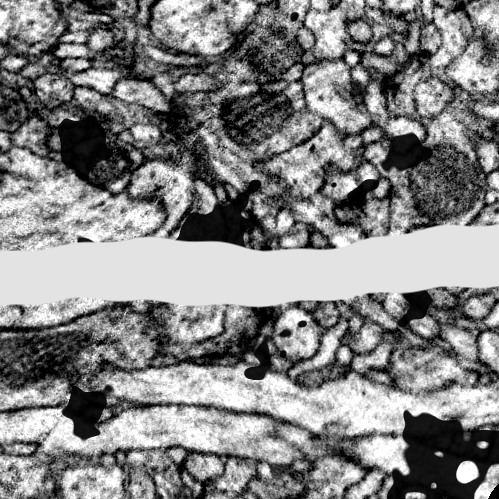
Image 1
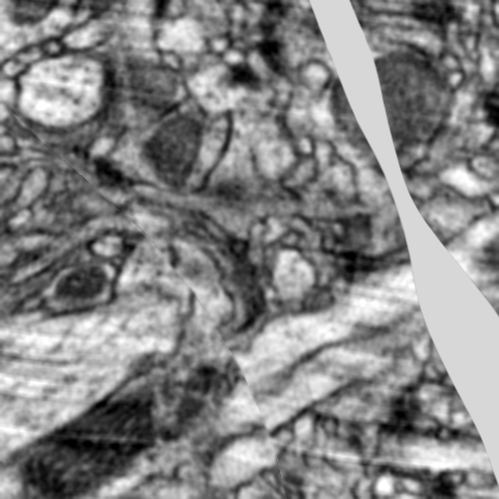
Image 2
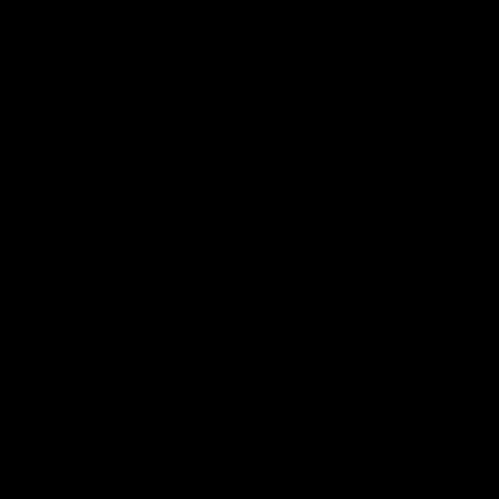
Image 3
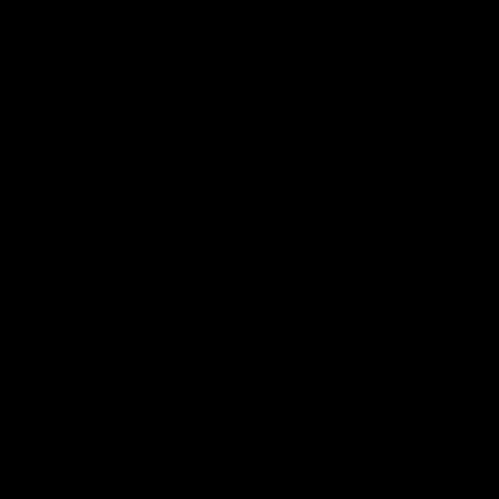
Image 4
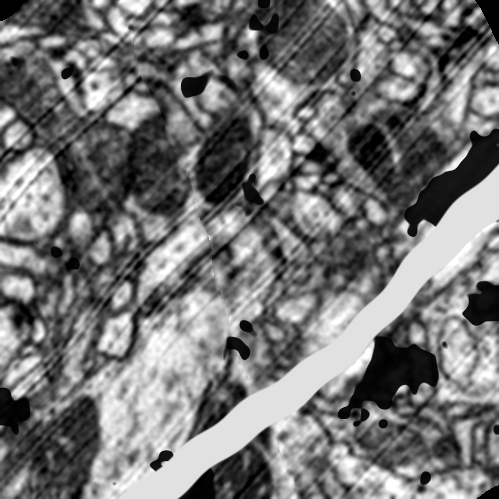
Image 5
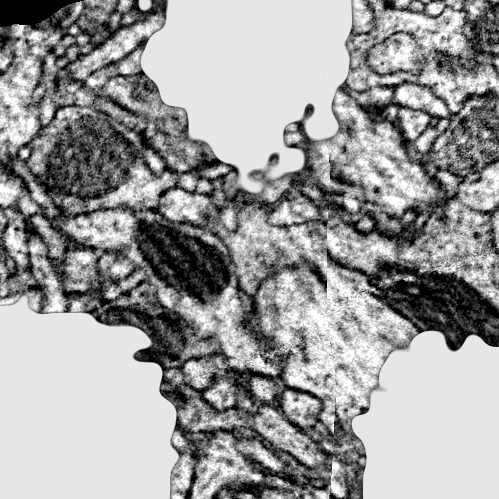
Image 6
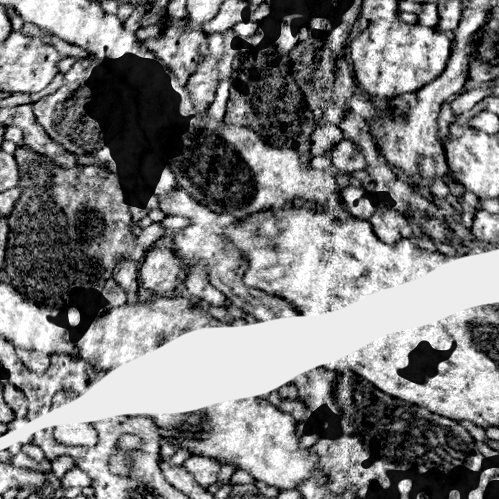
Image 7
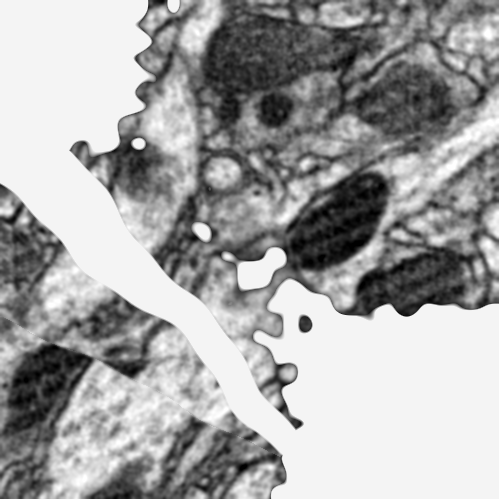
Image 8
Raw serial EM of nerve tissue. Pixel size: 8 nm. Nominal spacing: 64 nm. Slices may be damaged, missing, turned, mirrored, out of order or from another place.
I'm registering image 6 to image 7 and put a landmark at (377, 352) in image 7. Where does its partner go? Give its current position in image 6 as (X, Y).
(367, 323)

